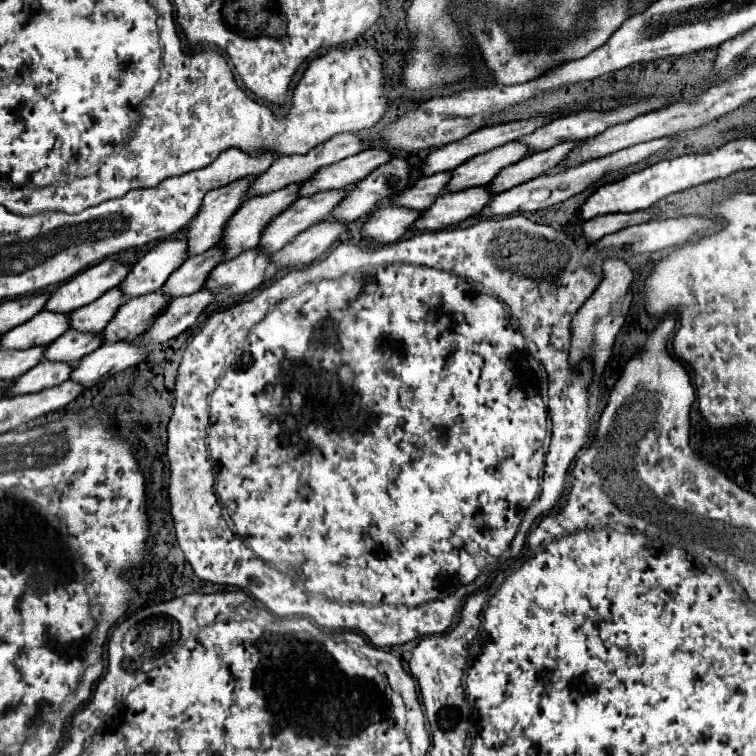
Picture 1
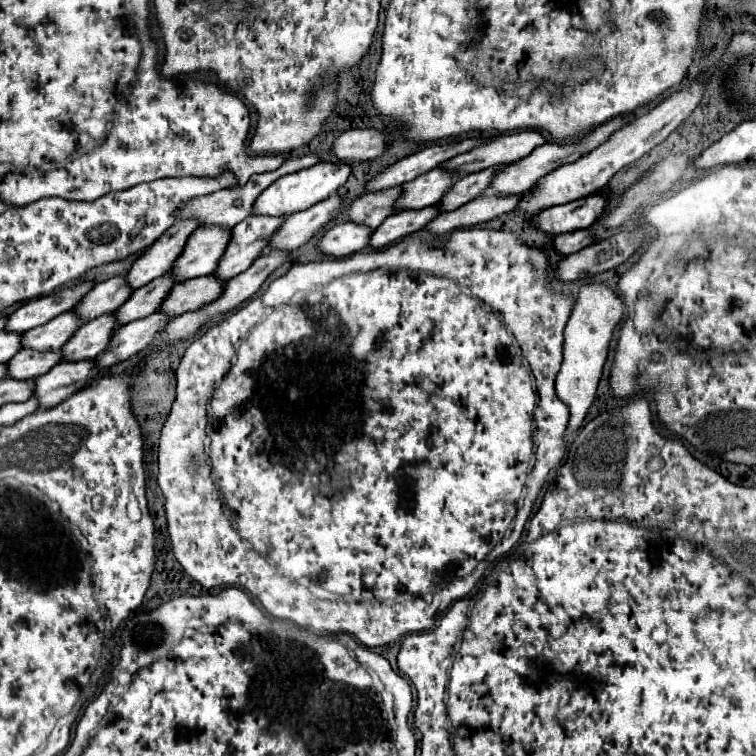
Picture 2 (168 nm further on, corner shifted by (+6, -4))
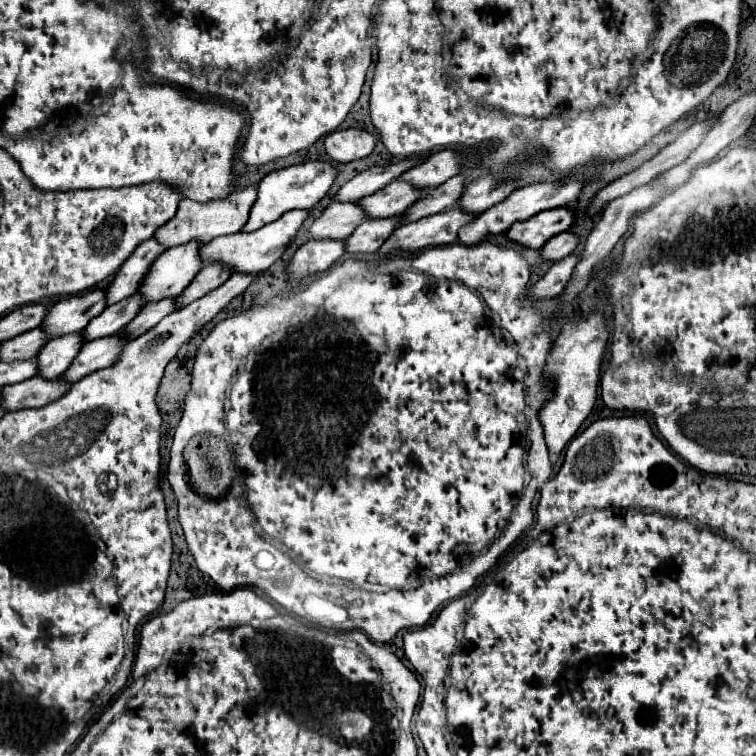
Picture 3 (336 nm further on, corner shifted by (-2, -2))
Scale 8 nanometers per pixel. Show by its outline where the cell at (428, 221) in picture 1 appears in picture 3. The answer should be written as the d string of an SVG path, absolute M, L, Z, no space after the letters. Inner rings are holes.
M380 218L380 220L364 220L352 236L346 240L348 252L376 252L400 226L400 218Z

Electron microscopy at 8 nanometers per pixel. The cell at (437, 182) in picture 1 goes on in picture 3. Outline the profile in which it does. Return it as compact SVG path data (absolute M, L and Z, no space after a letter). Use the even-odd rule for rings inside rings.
M332 202L310 226L310 238L348 238L368 218L358 202Z

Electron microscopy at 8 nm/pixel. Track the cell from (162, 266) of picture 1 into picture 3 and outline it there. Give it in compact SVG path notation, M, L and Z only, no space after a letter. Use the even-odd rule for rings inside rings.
M90 290L84 294L76 294L72 298L62 298L52 306L42 326L50 332L50 336L64 336L70 332L82 332L84 326L96 314L102 314L106 308L106 290Z

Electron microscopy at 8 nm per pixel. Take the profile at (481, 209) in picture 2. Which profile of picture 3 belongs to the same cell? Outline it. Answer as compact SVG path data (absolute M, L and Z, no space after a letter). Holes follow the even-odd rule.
M460 206L448 208L440 214L426 216L416 222L408 222L400 226L388 242L380 248L380 254L392 254L394 250L406 250L406 252L416 252L424 250L428 246L444 246L452 244L458 240L458 230L470 220L474 220L476 214L466 212Z

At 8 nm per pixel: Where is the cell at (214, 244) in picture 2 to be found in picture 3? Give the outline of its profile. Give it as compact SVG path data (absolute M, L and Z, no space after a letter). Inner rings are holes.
M192 240L188 244L168 248L168 254L160 254L156 258L138 292L142 292L148 302L180 296L204 266L200 246L202 242Z

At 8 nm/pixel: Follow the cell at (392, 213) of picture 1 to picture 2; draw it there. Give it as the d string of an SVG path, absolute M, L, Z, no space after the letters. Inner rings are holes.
M344 222L332 226L318 242L318 250L326 256L350 256L354 252L360 252L368 246L368 236L372 234L370 228L364 228L360 224Z

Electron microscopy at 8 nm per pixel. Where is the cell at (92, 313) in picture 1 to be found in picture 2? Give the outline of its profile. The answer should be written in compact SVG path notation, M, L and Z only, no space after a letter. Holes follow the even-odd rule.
M66 312L66 314L56 316L48 324L42 324L38 328L24 332L22 348L30 348L30 350L38 350L38 352L62 348L62 344L68 340L68 336L72 336L72 332L76 332L76 326L82 324L82 322L76 322L74 318L76 316L72 316L72 312Z

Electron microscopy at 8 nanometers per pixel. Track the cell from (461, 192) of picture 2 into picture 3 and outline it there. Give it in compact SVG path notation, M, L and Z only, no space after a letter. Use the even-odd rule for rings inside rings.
M454 176L450 180L446 180L444 184L428 190L428 194L418 200L412 208L408 208L402 216L402 222L408 224L408 222L416 222L424 216L432 216L432 214L438 214L438 212L444 212L446 208L452 208L460 202L460 196L464 192L464 186L466 186L466 180L464 176Z

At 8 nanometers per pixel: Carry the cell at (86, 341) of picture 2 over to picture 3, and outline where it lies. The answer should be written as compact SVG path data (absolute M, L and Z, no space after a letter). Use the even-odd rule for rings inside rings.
M82 332L80 334L68 334L64 338L52 338L42 352L38 354L38 374L44 378L58 378L62 376L68 366L72 364L72 360L76 358L76 354L82 350L84 346L84 338Z

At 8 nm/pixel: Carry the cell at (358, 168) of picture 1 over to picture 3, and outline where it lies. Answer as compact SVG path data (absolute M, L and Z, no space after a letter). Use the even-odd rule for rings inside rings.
M310 160L310 162L302 162L302 164L294 164L294 166L270 172L260 182L258 198L250 210L250 220L246 222L246 226L242 230L252 232L256 228L262 228L264 224L278 220L284 212L294 210L294 208L306 208L306 210L312 208L328 194L328 190L336 182L336 178L338 178L338 168L332 166L330 162L322 162L322 160Z

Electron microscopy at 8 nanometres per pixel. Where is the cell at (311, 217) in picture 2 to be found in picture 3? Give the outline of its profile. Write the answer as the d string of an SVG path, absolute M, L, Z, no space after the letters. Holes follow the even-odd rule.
M292 210L292 212L286 212L284 216L280 216L276 222L270 222L270 224L266 224L254 232L236 232L230 236L214 238L206 246L202 246L200 256L204 258L204 262L212 262L212 260L224 262L236 272L268 270L284 254L284 248L296 238L300 226L304 224L304 220L308 216L310 216L310 210Z

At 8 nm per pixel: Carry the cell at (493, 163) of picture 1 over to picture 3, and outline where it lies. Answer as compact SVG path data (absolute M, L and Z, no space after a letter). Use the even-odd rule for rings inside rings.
M396 180L376 194L364 198L360 204L370 218L392 218L404 214L404 210L408 210L408 206L412 206L412 202L418 202L424 194L426 190L416 190L410 182Z

